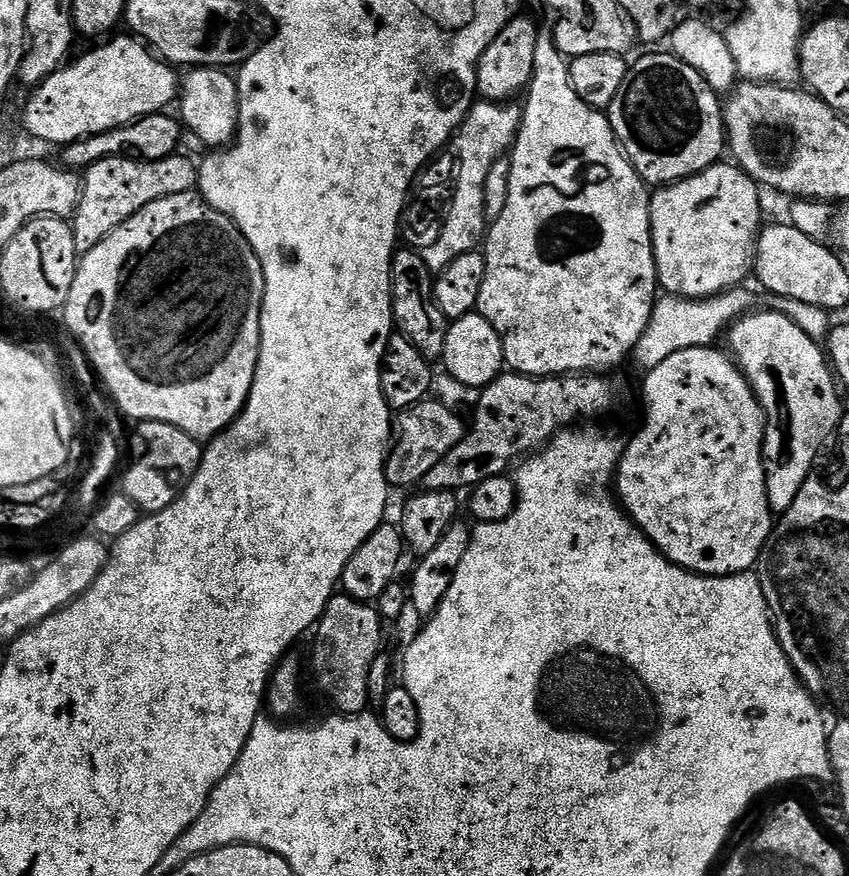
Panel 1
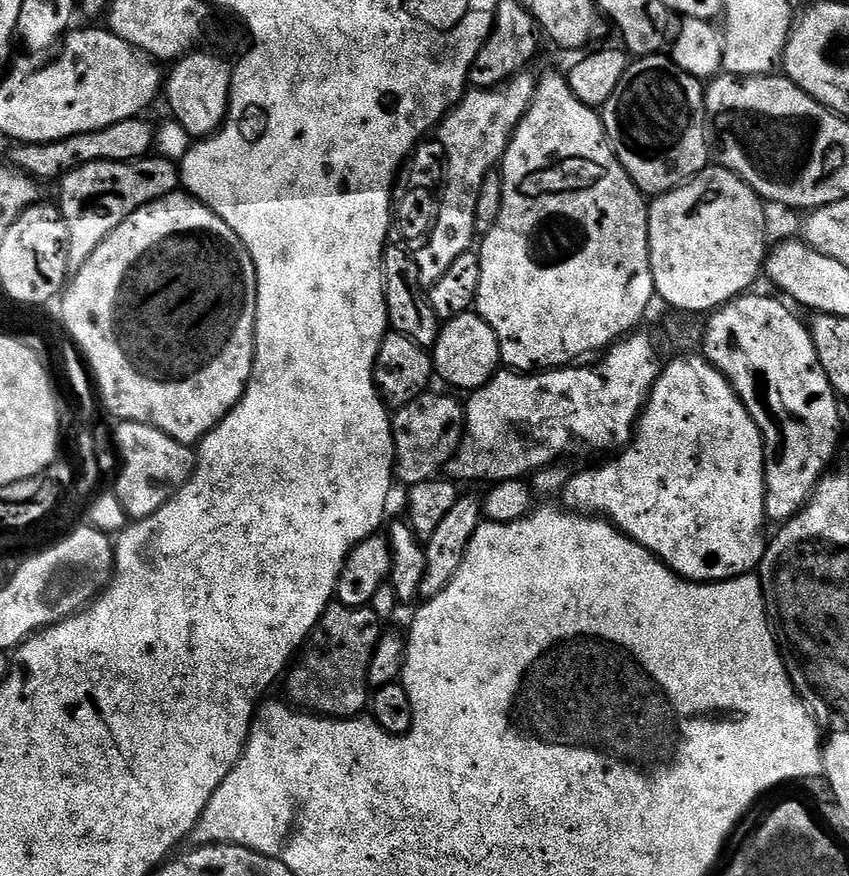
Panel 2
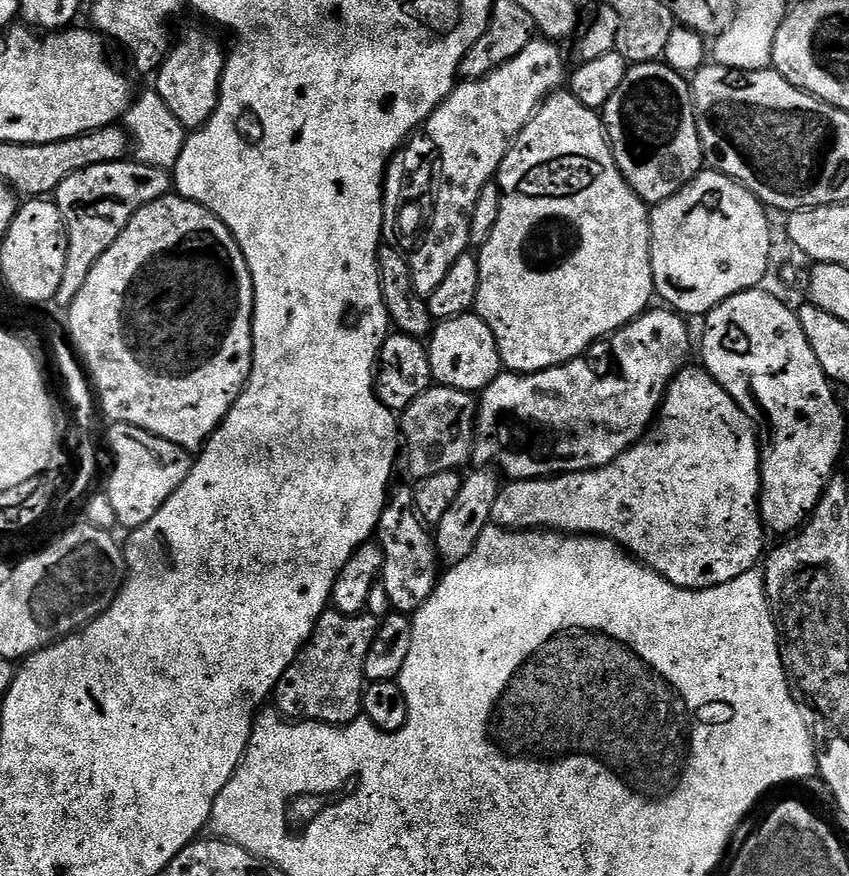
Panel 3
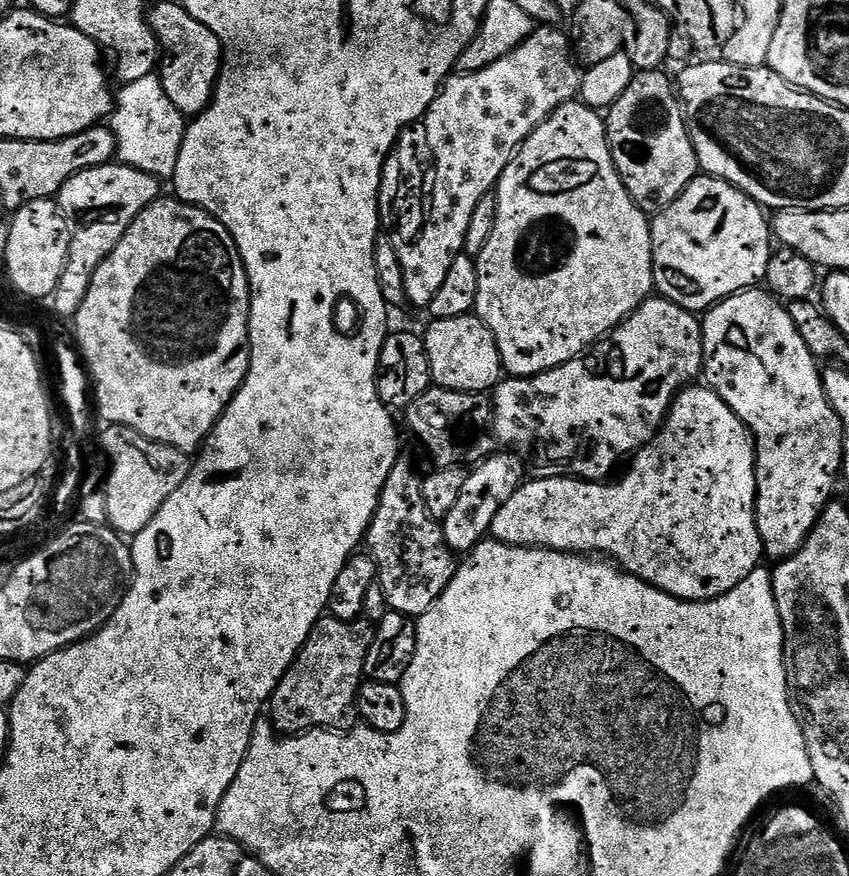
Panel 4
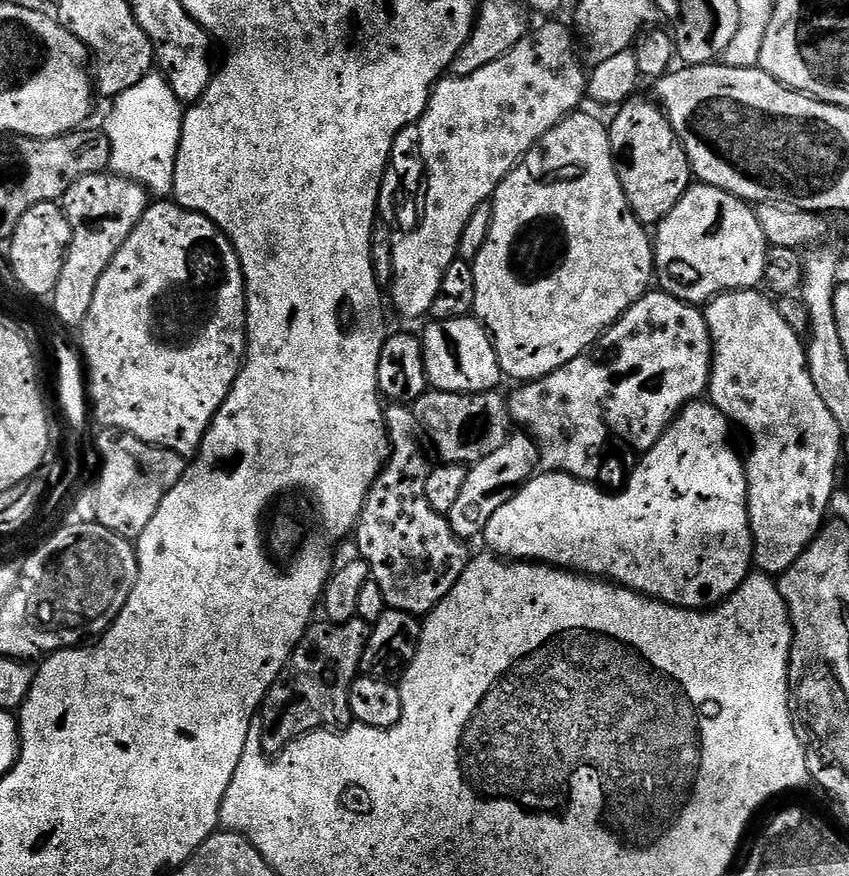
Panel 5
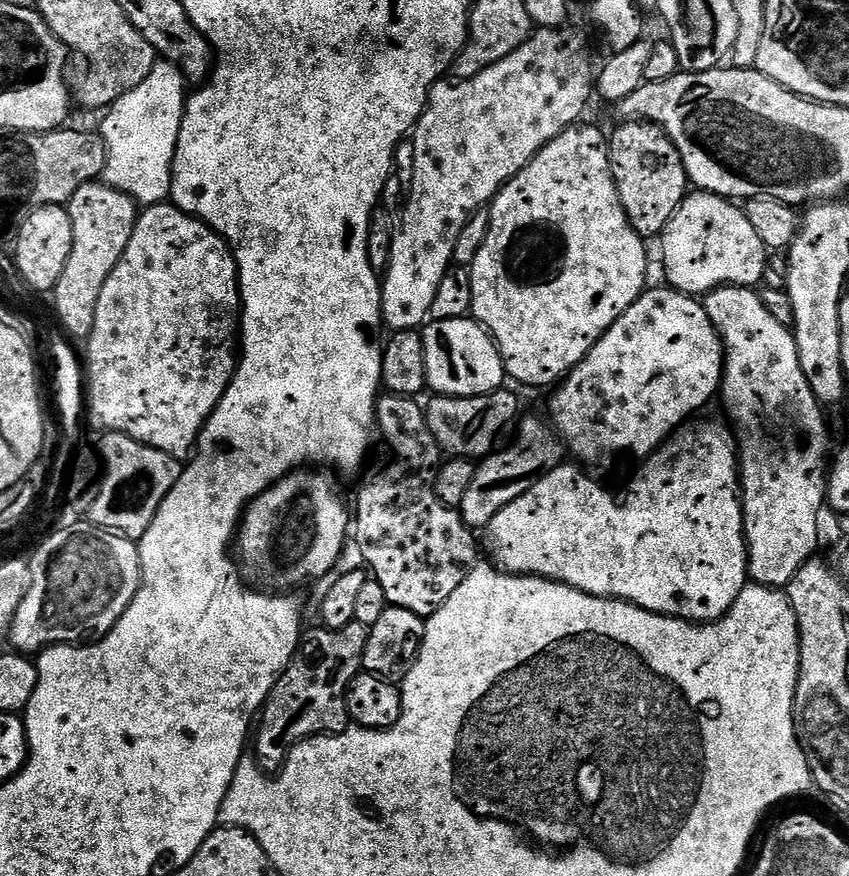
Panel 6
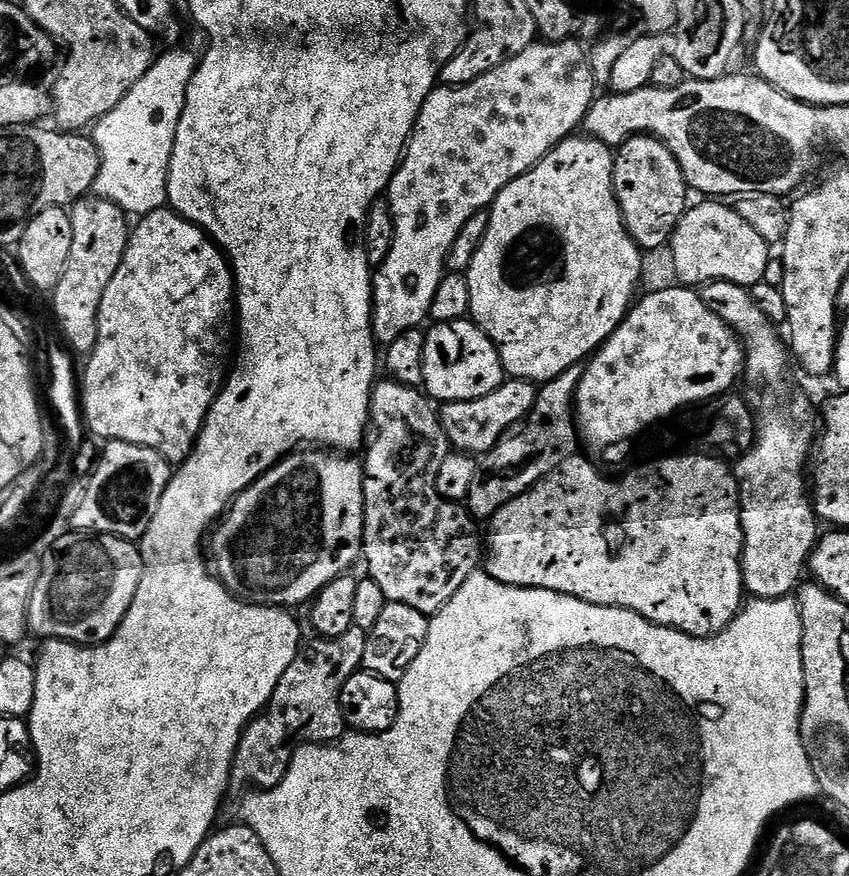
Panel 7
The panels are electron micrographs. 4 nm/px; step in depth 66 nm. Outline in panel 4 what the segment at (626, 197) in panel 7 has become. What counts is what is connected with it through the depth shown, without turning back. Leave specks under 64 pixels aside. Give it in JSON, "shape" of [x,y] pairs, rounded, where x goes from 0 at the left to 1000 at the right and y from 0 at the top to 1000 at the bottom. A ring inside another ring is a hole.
{"shape":[[[781,81],[750,82],[737,107],[728,112],[714,128],[716,166],[723,180],[723,189],[742,221],[742,226],[759,242],[771,244],[790,235],[808,217],[808,212],[820,204],[824,196],[824,186],[817,176],[809,143],[806,139],[806,126],[801,118],[797,97]]]}

